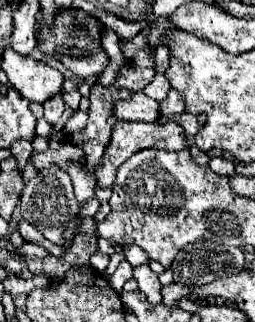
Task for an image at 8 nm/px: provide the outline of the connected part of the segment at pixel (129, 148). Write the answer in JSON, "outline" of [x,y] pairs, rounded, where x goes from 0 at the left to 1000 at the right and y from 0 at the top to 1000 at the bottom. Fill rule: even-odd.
{"outline":[[[459,376],[443,419],[435,419],[435,444],[412,469],[412,512],[373,525],[373,556],[388,581],[435,581],[459,543],[459,525],[490,506],[498,488],[514,488],[522,475],[537,475],[545,463],[671,463],[671,469],[702,469],[725,463],[725,407],[710,401],[710,388],[694,388],[686,376],[655,376],[647,388],[631,382],[490,382],[490,376]]]}

